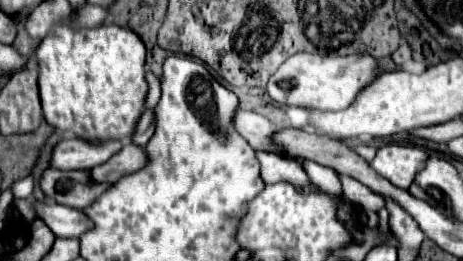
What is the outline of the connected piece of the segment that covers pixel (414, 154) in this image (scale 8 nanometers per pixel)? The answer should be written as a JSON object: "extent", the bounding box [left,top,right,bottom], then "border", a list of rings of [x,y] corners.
{"extent":[370,145,428,189],"border":[[[386,145],[378,149],[374,161],[370,163],[382,177],[400,189],[408,189],[416,179],[416,173],[424,169],[428,153],[420,147],[406,145]]]}

